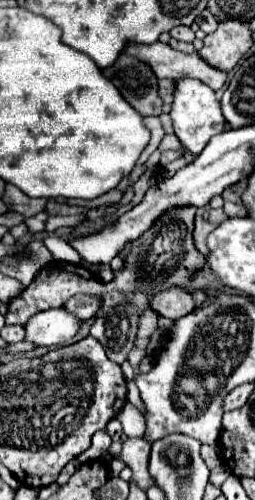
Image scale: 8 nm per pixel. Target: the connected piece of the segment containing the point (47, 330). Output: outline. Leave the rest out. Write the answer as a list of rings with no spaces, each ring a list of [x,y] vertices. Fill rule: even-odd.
[[[48,309],[34,315],[26,323],[26,341],[36,343],[38,347],[66,345],[82,327],[82,321],[62,309]]]

